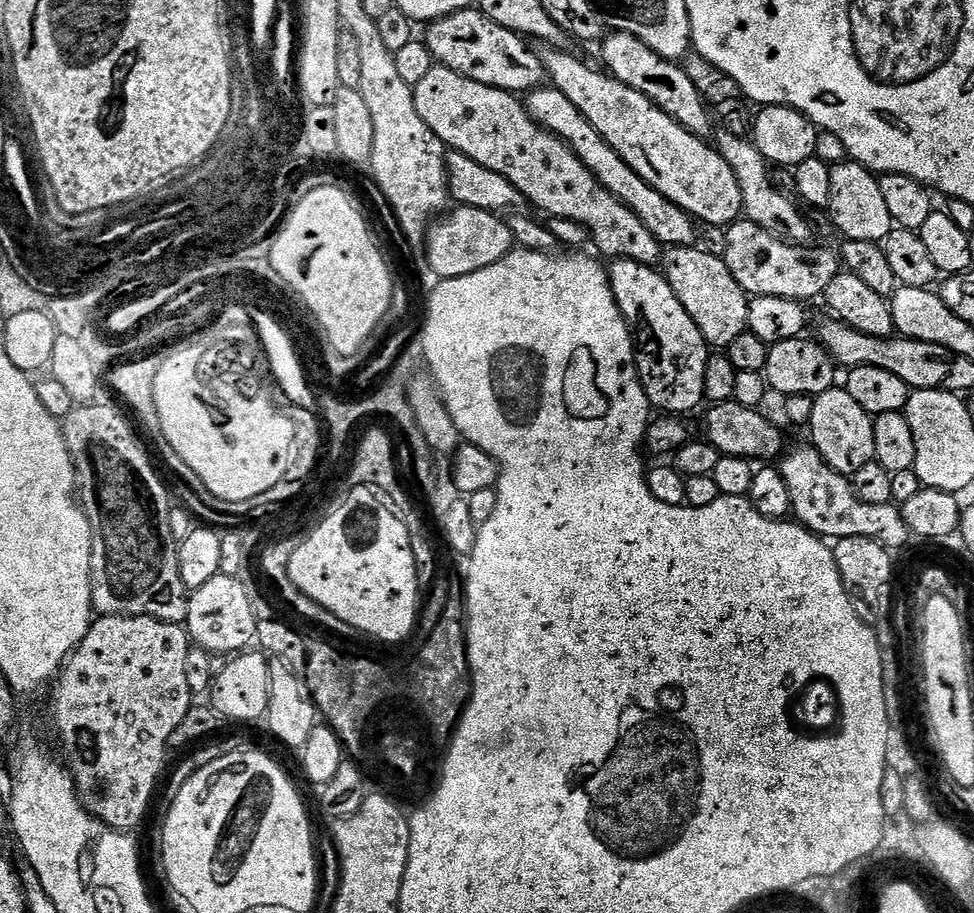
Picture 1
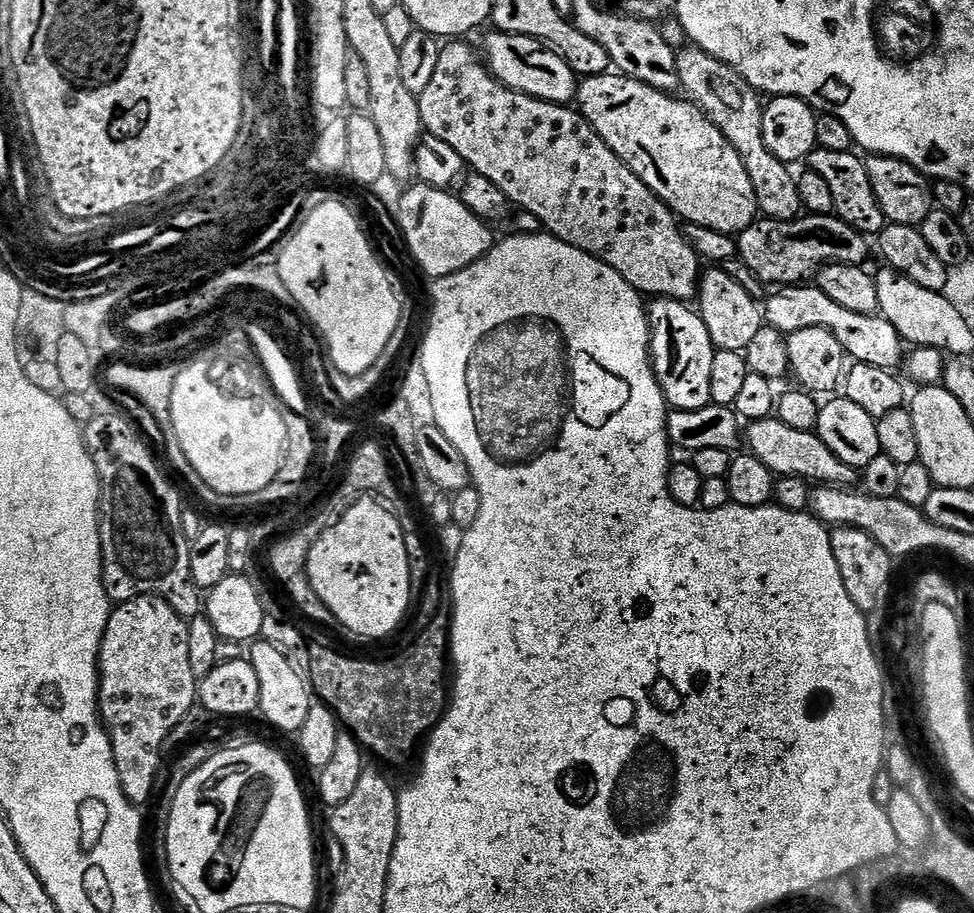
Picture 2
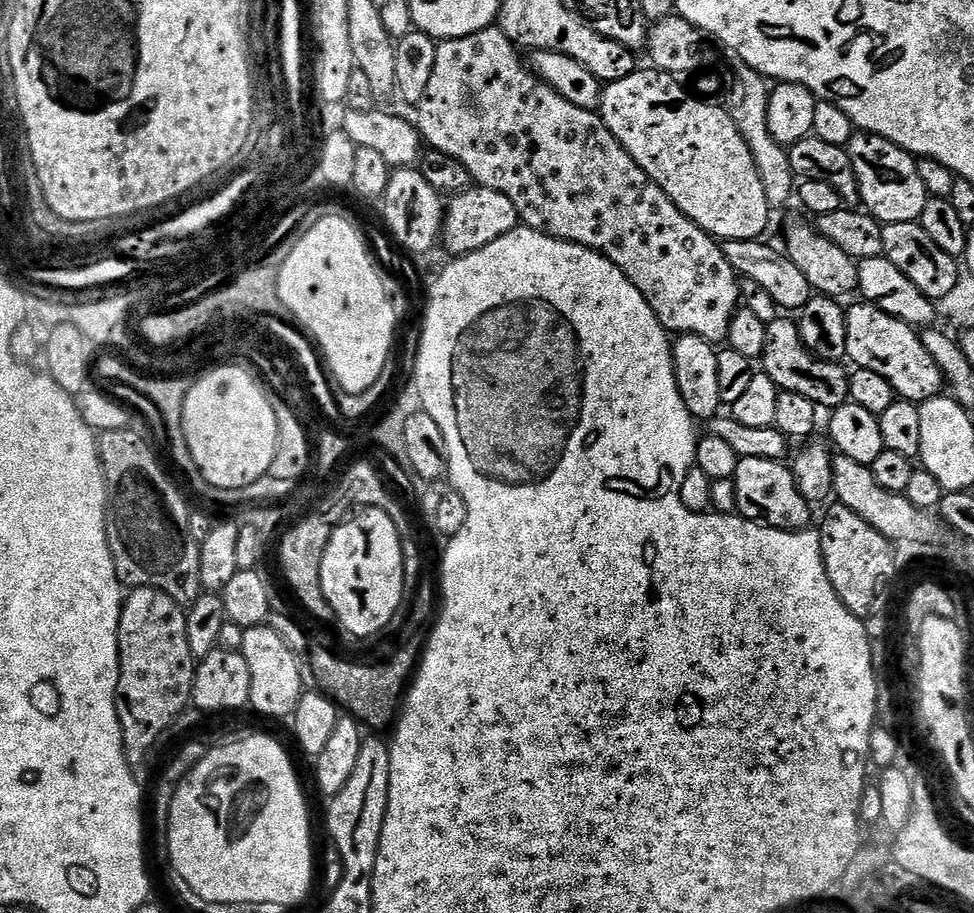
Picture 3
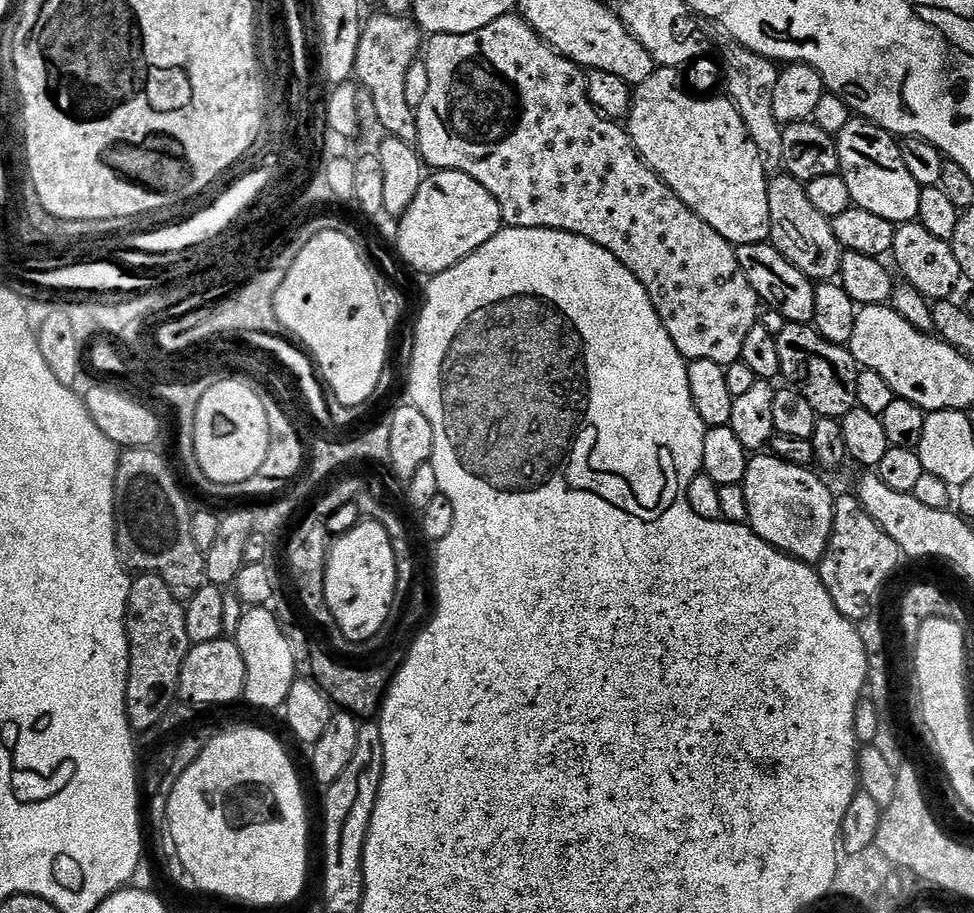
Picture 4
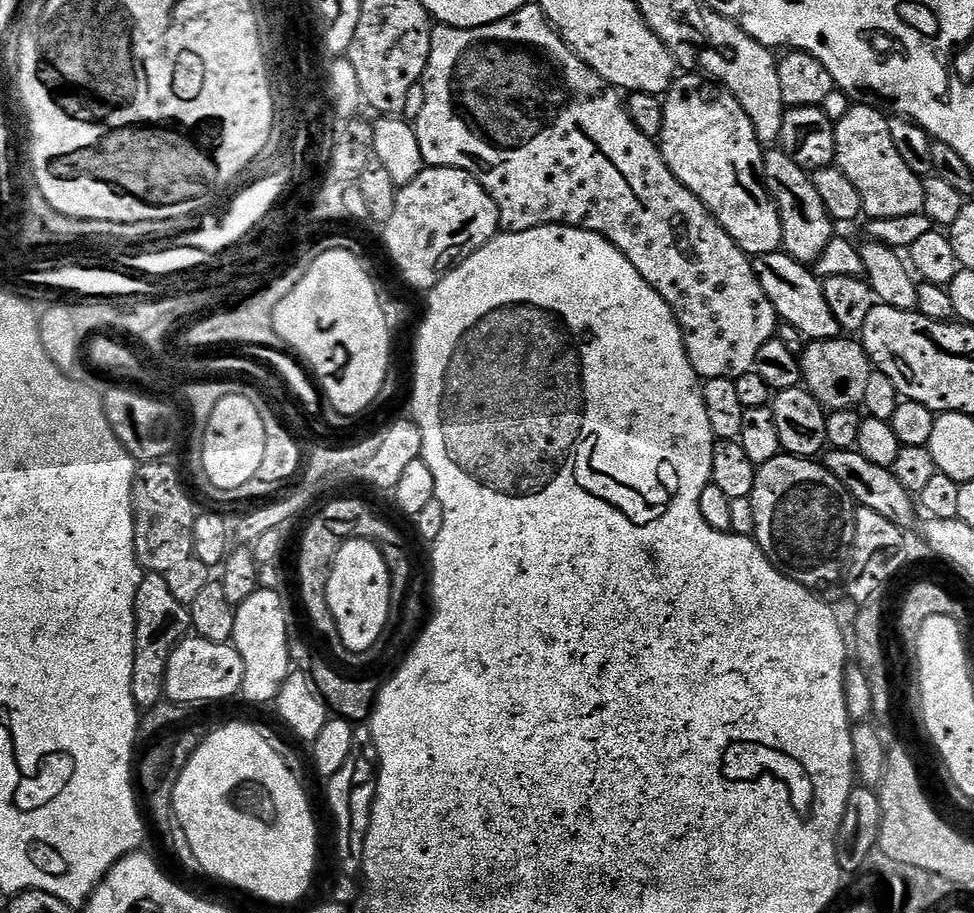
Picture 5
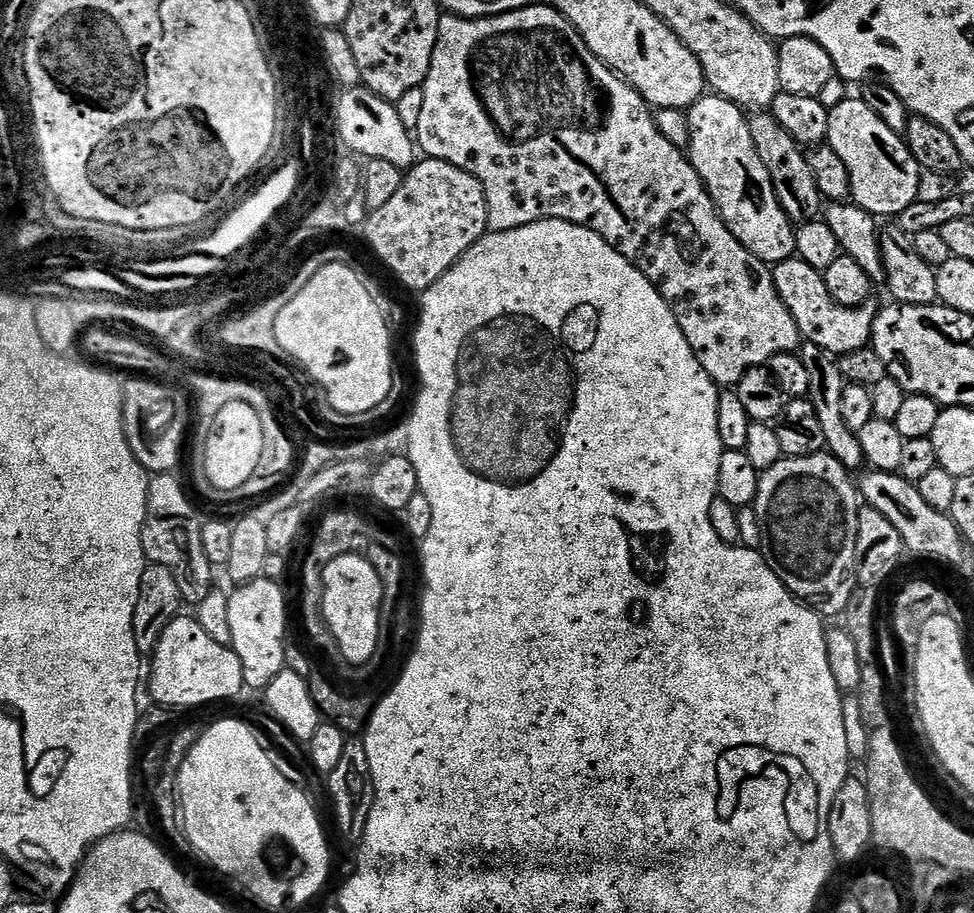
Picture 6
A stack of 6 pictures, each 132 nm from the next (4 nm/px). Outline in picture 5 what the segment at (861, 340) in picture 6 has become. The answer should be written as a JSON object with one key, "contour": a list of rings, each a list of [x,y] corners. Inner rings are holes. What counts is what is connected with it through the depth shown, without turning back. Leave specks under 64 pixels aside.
{"contour":[[[781,250],[755,257],[752,260],[752,269],[766,298],[770,298],[777,317],[784,324],[794,326],[794,330],[798,330],[805,341],[835,340],[841,335],[838,318],[834,318],[834,313],[826,302],[821,277],[809,265],[799,264],[794,257]]]}

